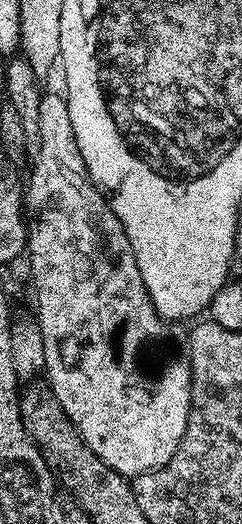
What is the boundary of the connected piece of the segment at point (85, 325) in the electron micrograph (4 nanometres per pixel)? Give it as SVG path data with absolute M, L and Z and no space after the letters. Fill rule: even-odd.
M41 94L38 105L38 133L35 138L40 142L36 151L36 164L32 167L32 180L26 183L26 215L27 215L27 255L32 262L32 279L40 288L36 291L36 311L34 318L40 327L42 345L45 346L45 367L47 382L50 384L54 397L62 405L66 417L76 427L84 443L110 469L119 475L135 477L148 471L157 471L174 457L182 437L186 433L188 414L192 408L192 366L188 360L188 336L179 322L160 318L154 309L150 297L146 293L146 285L142 281L142 273L138 273L138 261L134 261L134 249L130 249L130 241L118 221L118 217L108 206L108 200L100 190L90 182L88 170L84 167L82 153L78 149L78 141L74 137L74 125L70 125L70 109L68 100L63 94Z

